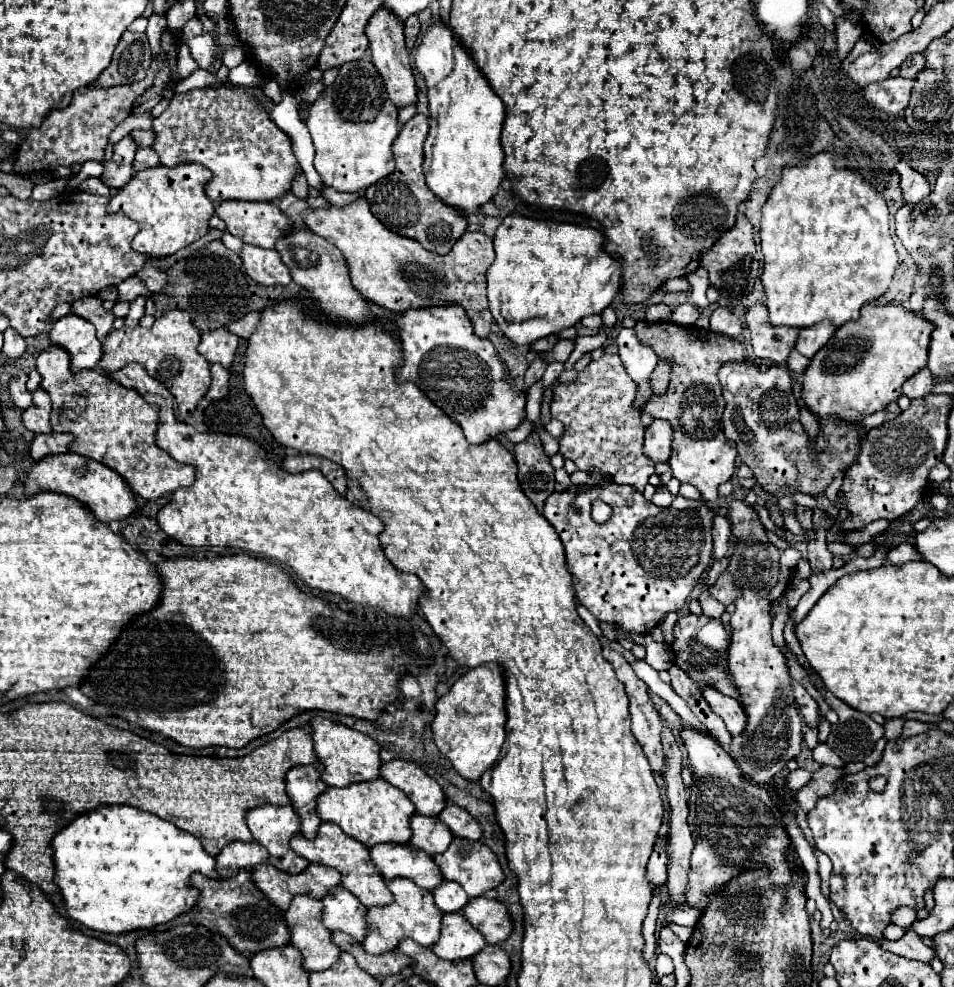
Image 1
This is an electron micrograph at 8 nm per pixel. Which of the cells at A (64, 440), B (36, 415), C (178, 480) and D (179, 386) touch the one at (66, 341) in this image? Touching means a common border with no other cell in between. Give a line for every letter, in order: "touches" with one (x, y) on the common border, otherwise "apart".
A: apart
B: apart
C: touches (69, 360)
D: touches (101, 354)

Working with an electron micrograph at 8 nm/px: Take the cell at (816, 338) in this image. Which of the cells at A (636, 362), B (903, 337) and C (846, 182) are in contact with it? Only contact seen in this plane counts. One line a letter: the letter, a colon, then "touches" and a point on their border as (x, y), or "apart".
A: apart
B: touches (825, 343)
C: touches (821, 321)

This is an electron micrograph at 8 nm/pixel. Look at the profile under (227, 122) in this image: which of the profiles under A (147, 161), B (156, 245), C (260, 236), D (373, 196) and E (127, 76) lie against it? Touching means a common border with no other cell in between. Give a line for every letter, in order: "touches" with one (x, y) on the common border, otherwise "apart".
A: touches (156, 153)
B: touches (202, 166)
C: touches (244, 200)
D: apart
E: apart

